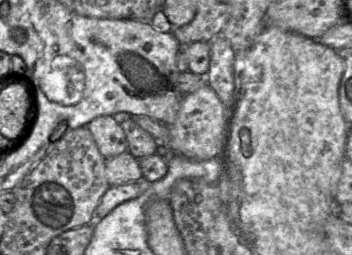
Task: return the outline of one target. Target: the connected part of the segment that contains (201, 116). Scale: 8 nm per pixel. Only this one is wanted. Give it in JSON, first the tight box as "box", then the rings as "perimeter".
{"box":[168,84,229,160],"perimeter":[[[205,84],[193,93],[183,95],[175,122],[169,128],[168,146],[172,153],[198,160],[221,158],[229,139],[229,110],[214,90]]]}

